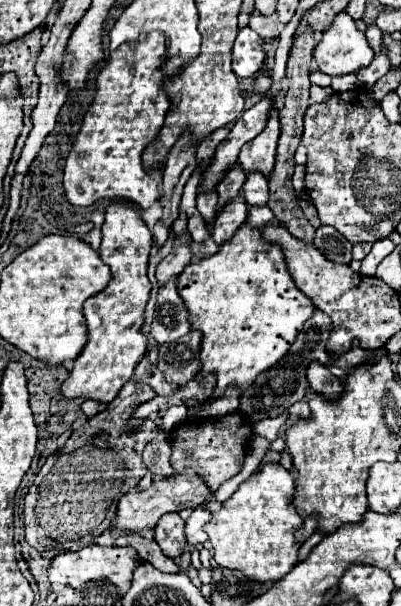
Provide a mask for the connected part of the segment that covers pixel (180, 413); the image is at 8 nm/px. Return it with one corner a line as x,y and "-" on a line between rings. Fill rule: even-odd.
180,404
180,406
170,406
168,410
166,410
166,414
164,414
164,430
166,432
170,432
174,426
178,426
182,420
186,420
188,416
186,416
186,406
184,404

